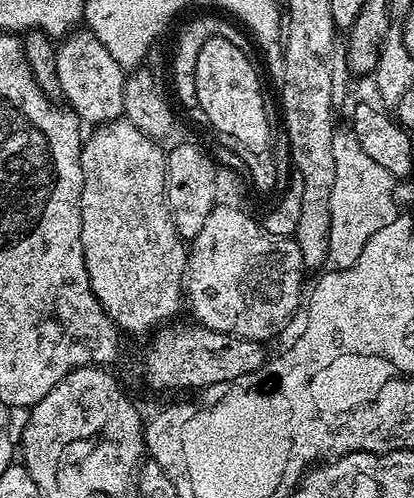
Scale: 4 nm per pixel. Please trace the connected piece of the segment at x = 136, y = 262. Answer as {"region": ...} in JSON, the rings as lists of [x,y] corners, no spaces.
{"region":[[[125,120],[103,122],[91,130],[94,131],[91,134],[89,131],[82,143],[81,205],[82,251],[90,287],[123,335],[149,335],[184,310],[188,246],[176,232],[166,203],[166,154],[154,147],[157,146],[155,139]]]}

